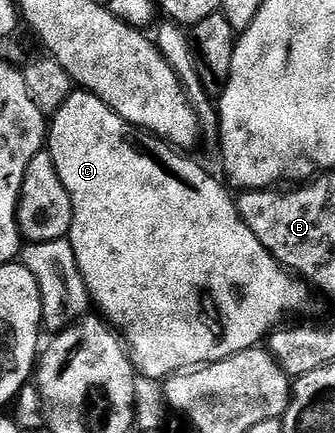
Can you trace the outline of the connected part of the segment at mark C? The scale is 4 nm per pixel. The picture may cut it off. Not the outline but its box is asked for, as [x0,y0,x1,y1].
[45,89,313,381]

